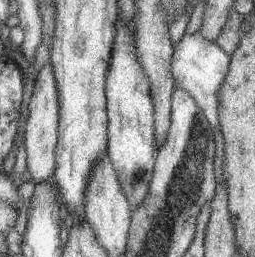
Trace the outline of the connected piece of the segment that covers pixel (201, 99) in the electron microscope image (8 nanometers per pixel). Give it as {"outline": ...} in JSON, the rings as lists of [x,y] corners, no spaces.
{"outline":[[[183,34],[172,48],[169,72],[173,76],[174,88],[185,90],[197,104],[197,108],[203,112],[207,119],[211,132],[217,134],[220,130],[219,115],[216,113],[216,105],[219,104],[217,88],[223,82],[227,72],[230,56],[225,54],[216,43],[203,38],[201,34]]]}

